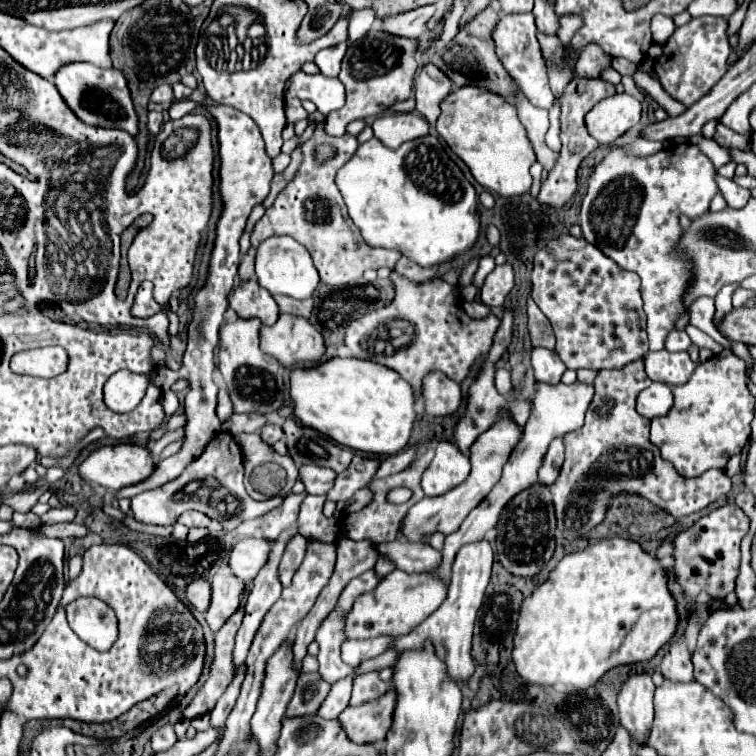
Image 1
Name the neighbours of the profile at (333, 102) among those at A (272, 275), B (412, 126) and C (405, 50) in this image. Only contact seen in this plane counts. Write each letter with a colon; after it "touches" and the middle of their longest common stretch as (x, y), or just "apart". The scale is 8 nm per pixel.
A: apart
B: apart
C: touches (344, 99)

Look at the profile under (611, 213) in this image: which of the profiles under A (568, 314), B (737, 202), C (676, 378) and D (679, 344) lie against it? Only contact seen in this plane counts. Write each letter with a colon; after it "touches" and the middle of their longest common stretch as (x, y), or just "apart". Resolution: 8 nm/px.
A: touches (629, 271)
B: touches (717, 184)
C: touches (657, 350)
D: touches (667, 336)

